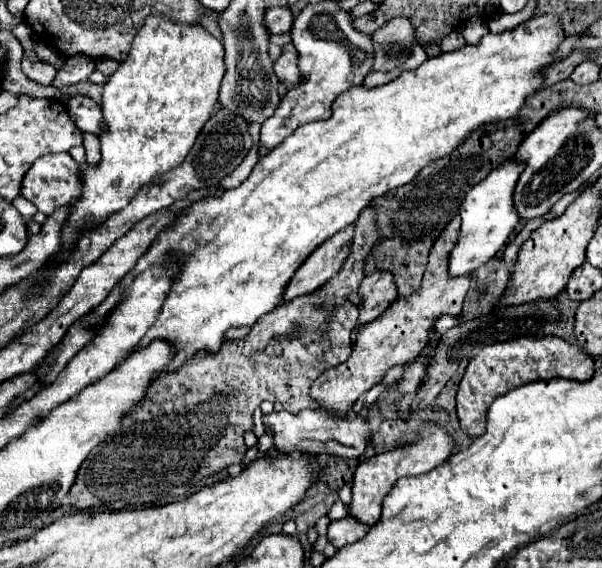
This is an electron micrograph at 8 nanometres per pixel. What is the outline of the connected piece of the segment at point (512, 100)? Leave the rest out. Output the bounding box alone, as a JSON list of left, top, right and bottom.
[43,16,565,384]

